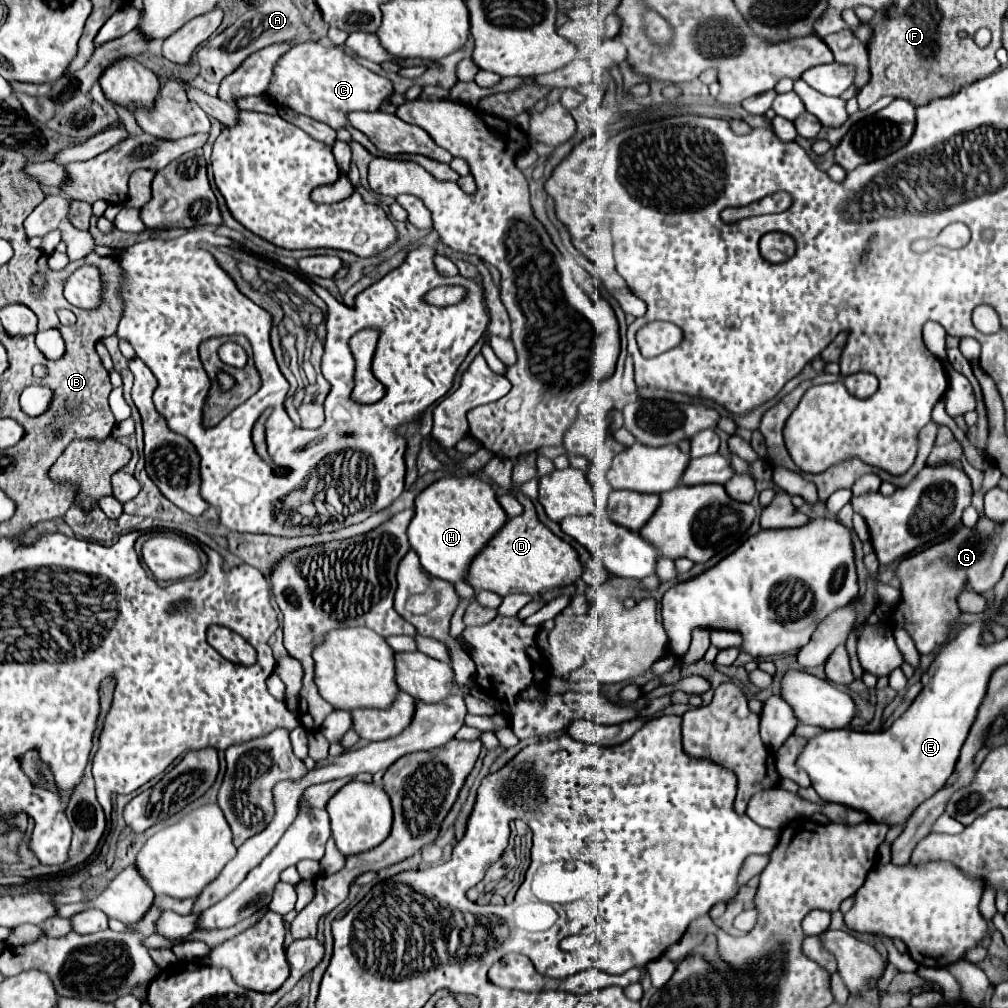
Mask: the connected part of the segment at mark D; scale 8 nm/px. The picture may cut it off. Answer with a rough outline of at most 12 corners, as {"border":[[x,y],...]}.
{"border":[[524,513],[470,563],[476,591],[540,595],[578,581],[576,549]]}

